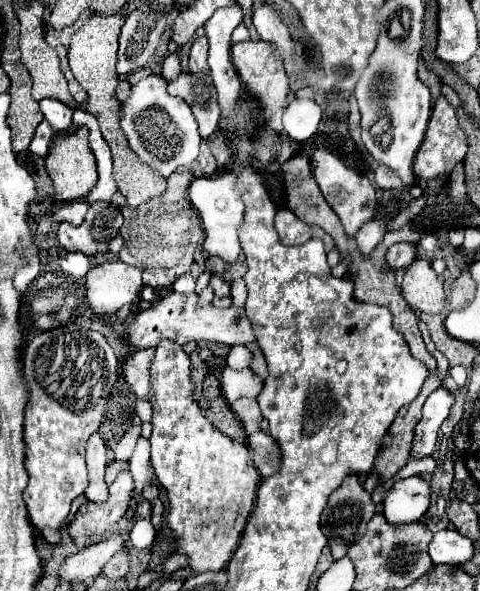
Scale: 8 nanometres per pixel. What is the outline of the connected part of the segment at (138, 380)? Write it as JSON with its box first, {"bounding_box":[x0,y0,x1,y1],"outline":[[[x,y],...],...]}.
{"bounding_box":[124,349,154,399],"outline":[[[140,349],[138,353],[132,355],[132,359],[126,361],[124,375],[134,393],[140,399],[148,399],[150,393],[150,361],[154,357],[154,349]]]}

